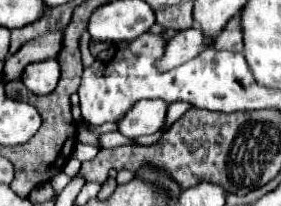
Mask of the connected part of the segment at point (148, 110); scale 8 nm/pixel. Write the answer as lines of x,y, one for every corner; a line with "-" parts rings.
140,100
134,108
118,122
120,134
128,138
156,134
166,124
168,102
164,100

